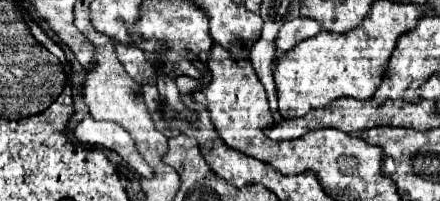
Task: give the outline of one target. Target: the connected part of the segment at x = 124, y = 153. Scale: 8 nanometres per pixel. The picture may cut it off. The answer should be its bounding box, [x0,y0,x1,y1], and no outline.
[73,117,153,177]

